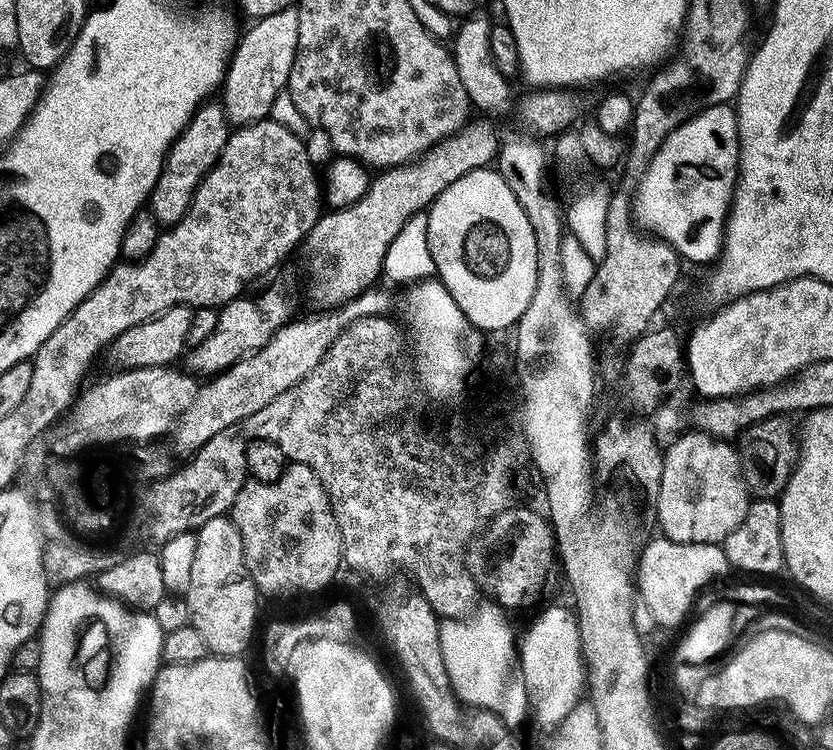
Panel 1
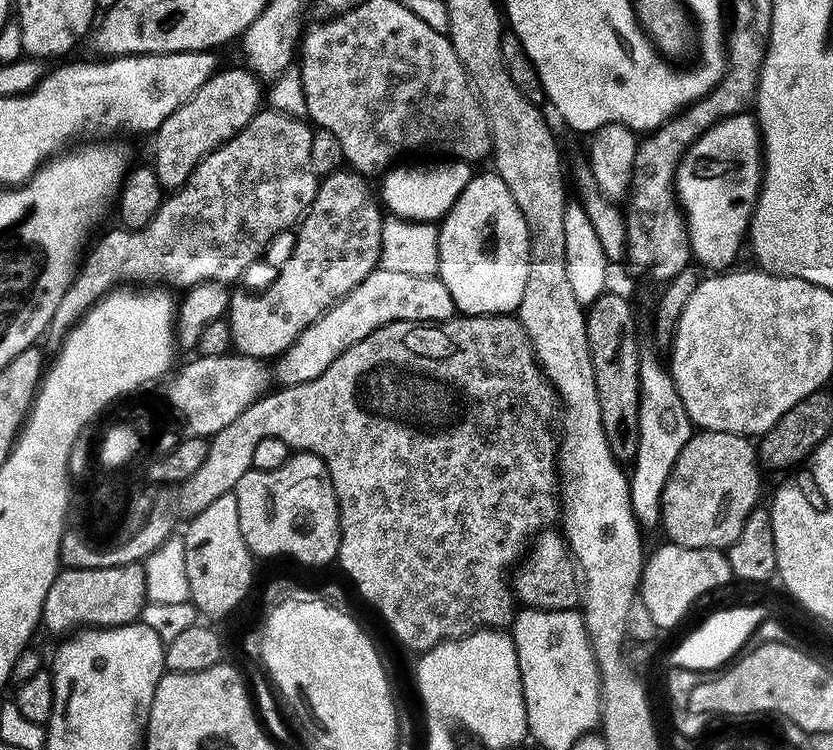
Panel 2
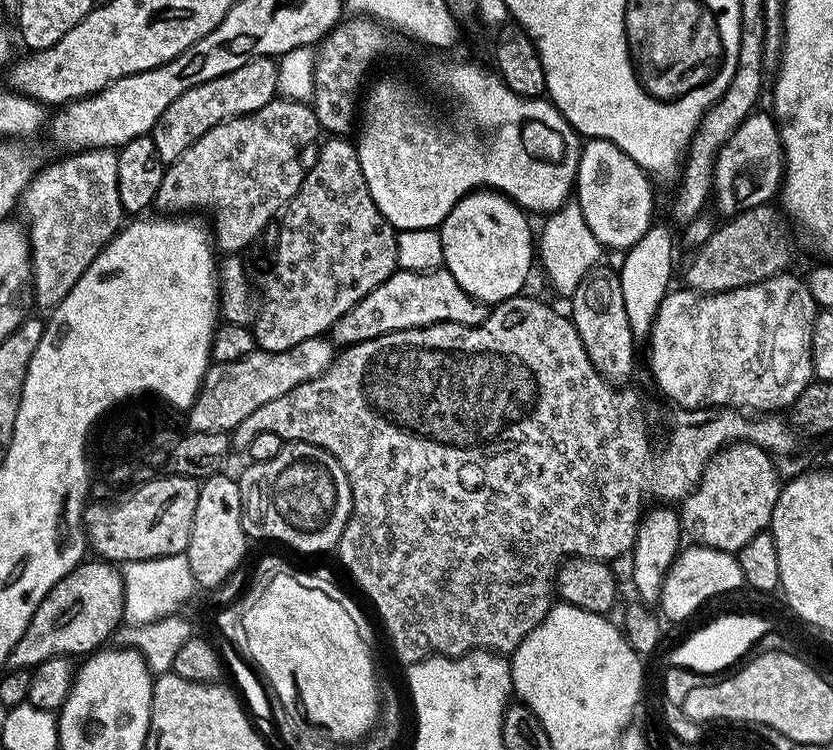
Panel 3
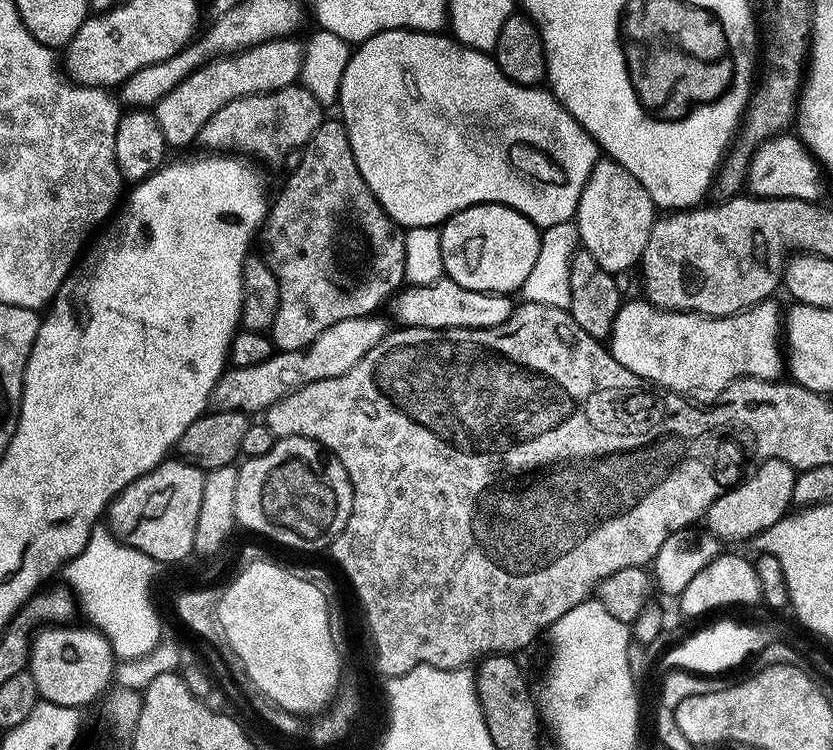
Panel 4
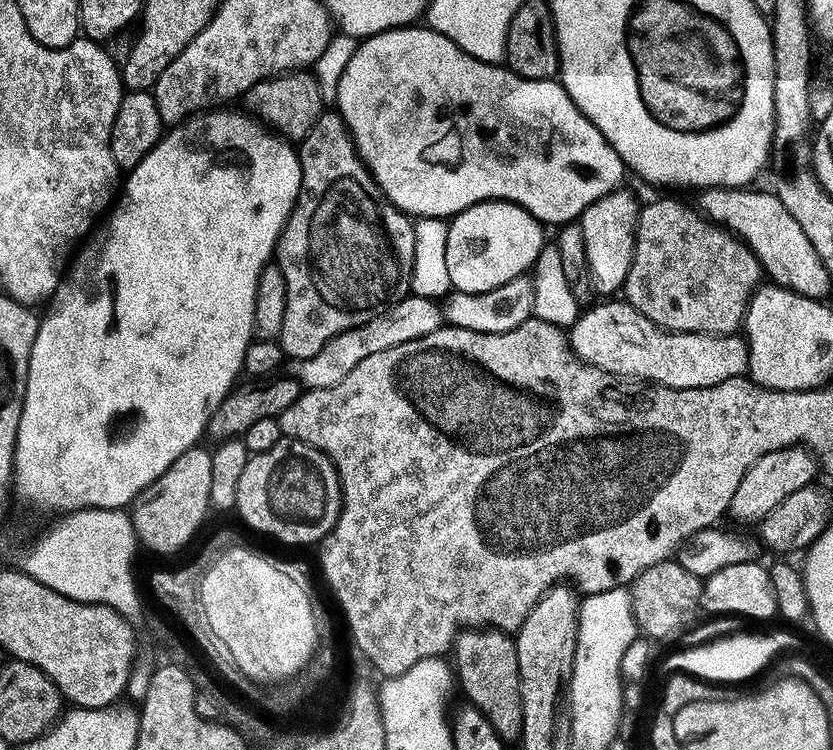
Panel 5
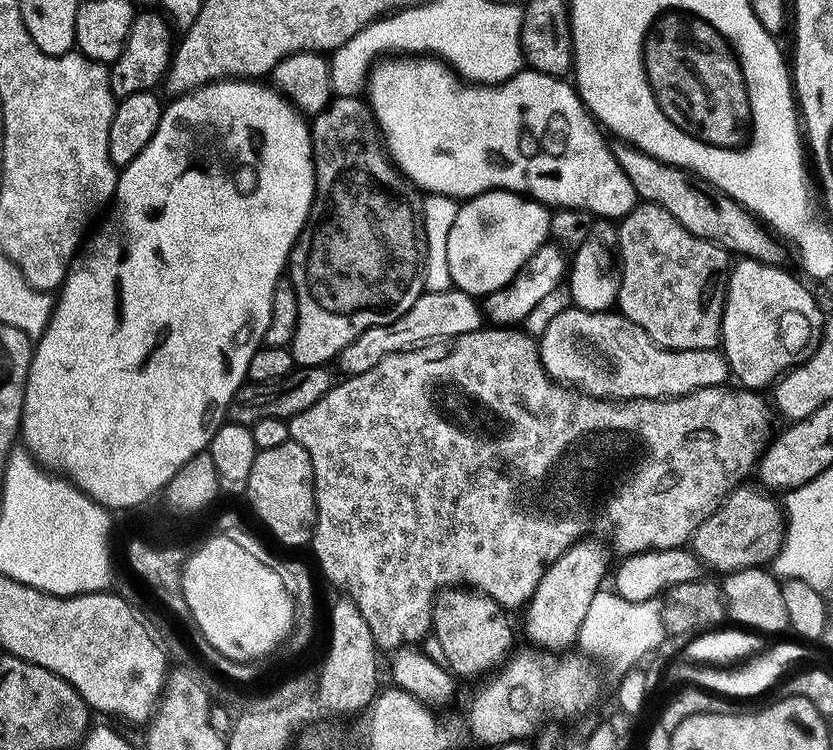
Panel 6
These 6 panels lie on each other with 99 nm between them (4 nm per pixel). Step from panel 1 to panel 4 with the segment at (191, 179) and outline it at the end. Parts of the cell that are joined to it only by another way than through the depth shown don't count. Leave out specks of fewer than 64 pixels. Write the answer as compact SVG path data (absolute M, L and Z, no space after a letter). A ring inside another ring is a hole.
M296 38L266 40L241 52L221 54L207 64L193 70L170 94L154 105L156 121L162 130L162 138L169 149L184 148L197 143L202 126L226 102L234 102L243 96L261 96L264 92L277 92L297 83L304 61L304 44Z

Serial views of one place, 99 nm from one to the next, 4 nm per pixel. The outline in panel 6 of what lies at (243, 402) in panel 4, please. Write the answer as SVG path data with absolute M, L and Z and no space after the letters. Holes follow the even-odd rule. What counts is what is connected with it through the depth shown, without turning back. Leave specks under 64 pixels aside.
M459 290L440 293L424 291L418 298L418 302L414 302L414 306L410 306L410 310L402 314L402 318L386 326L374 326L358 334L358 338L354 338L354 342L350 342L350 346L346 346L346 350L340 352L338 365L340 364L345 377L357 376L370 370L370 366L378 366L382 358L395 352L405 352L425 344L451 340L453 336L479 332L485 320L486 317L477 297L470 296L467 292Z

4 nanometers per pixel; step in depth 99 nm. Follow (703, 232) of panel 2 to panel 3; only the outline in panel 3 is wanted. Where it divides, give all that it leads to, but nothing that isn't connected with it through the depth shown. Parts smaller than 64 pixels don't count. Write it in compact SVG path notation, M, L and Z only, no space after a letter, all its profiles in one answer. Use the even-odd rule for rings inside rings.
M757 110L734 130L734 134L718 150L716 165L712 174L712 187L714 189L714 204L725 212L725 217L731 218L745 208L757 208L760 204L769 203L779 193L784 178L784 143L780 140L779 127L771 115L763 110Z

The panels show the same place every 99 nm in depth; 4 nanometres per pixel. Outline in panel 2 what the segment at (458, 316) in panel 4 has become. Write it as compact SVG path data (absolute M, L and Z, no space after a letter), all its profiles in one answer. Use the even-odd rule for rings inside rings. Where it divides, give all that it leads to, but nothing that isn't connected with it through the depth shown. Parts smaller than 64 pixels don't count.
M378 266L363 282L354 286L354 290L350 290L346 298L342 298L334 307L326 310L322 318L318 318L310 326L306 326L302 334L298 334L296 341L275 361L275 383L287 386L318 378L318 374L322 374L322 370L326 370L326 366L330 366L334 358L390 322L439 322L451 320L457 312L454 298L450 298L450 290L446 290L439 275L418 277Z

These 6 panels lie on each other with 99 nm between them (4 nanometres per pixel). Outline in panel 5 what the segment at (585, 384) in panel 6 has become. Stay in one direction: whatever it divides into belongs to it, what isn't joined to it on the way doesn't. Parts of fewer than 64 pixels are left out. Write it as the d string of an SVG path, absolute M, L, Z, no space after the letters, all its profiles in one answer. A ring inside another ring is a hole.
M608 298L603 302L581 311L570 327L572 350L588 364L621 378L664 384L668 388L705 388L748 371L748 346L739 335L667 332L623 299Z

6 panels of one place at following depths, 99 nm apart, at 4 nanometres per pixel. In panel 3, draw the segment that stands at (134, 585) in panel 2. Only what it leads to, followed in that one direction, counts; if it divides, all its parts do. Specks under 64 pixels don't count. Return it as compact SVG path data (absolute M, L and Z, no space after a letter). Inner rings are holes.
M88 558L70 570L42 598L26 634L10 650L7 667L12 670L35 670L52 656L83 657L107 645L111 634L124 620L124 577L117 565L99 558Z

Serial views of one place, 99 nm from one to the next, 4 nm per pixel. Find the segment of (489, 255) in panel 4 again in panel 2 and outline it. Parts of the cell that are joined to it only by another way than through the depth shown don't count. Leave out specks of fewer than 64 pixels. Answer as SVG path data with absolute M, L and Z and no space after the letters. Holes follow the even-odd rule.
M473 175L470 183L454 202L452 209L439 221L438 275L457 309L466 316L499 316L517 311L522 302L522 290L526 290L528 273L528 227L502 178Z

